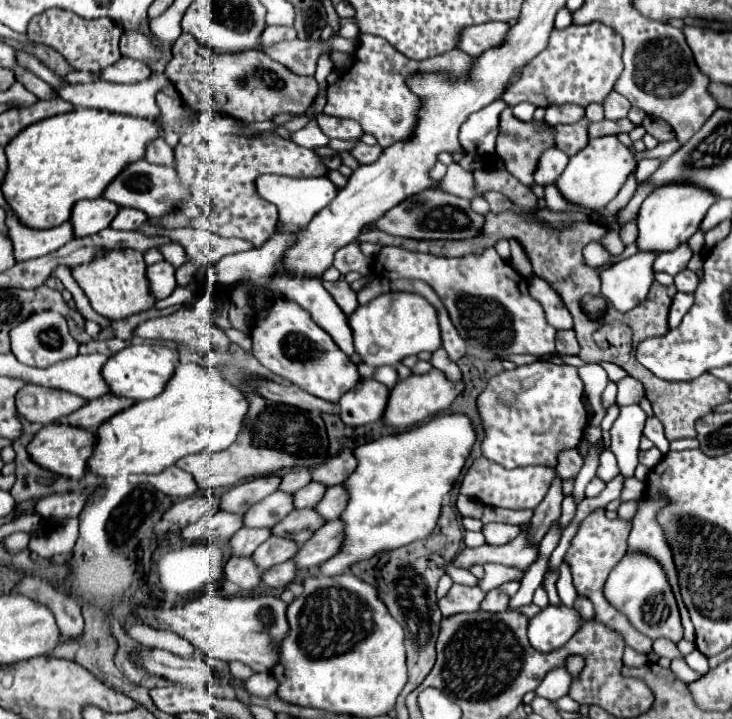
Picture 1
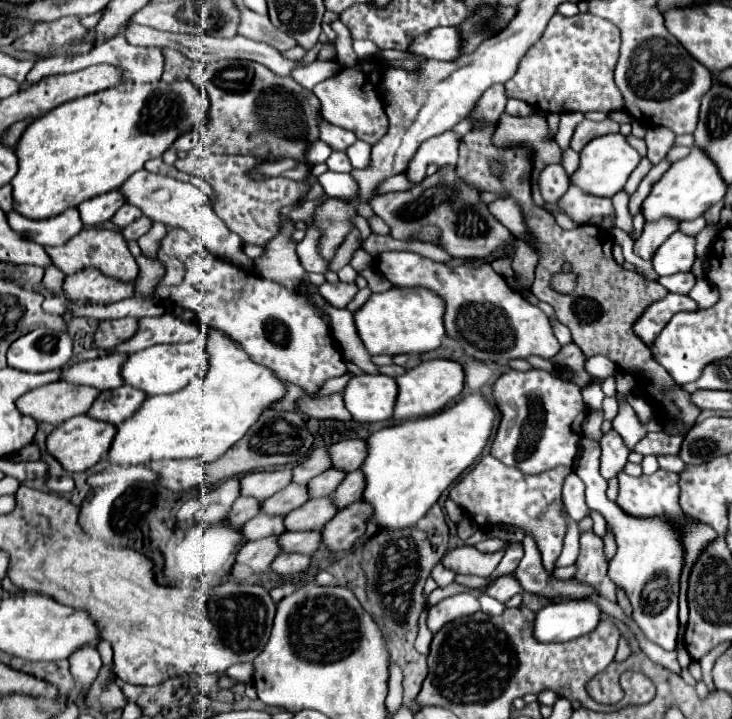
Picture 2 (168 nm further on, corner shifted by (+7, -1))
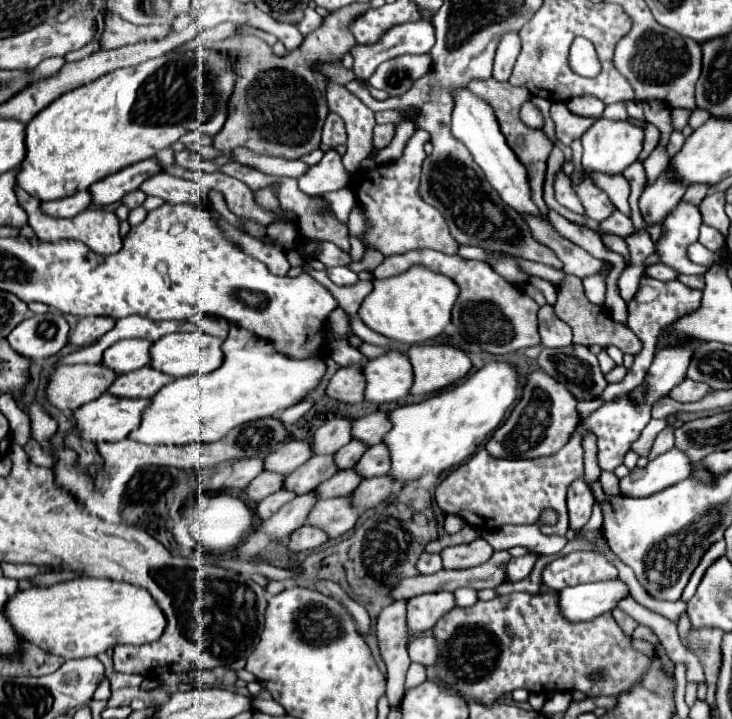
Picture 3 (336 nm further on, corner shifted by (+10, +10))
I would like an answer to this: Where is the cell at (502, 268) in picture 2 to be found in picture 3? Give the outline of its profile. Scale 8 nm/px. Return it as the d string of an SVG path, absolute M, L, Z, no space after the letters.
M537 276L530 277L530 284L542 291L545 296L546 302L550 305L555 305L557 299L557 287L552 285L550 282L543 280Z

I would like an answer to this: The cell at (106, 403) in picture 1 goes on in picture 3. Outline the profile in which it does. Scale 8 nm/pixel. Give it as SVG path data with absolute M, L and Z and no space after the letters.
M142 367L142 369L136 369L136 371L130 371L130 373L124 373L124 375L118 375L118 379L110 385L108 393L116 395L116 397L154 397L158 391L150 389L150 387L164 387L166 383L174 381L172 377L152 369L152 367Z

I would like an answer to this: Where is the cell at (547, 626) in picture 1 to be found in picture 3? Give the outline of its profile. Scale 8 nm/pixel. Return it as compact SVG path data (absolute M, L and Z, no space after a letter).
M622 579L566 587L560 591L560 609L568 621L592 621L612 611L628 595L628 585Z

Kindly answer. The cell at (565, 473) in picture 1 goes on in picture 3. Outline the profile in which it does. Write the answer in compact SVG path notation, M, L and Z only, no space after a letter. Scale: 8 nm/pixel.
M576 479L570 489L568 489L568 521L570 521L570 529L578 531L582 529L590 515L592 515L592 505L594 505L594 495L590 491L590 487L582 481Z

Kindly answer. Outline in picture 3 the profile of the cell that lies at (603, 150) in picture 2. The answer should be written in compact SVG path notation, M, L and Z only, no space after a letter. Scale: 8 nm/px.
M596 119L592 123L592 127L582 135L582 167L584 171L598 171L598 173L622 173L628 165L632 165L640 151L642 151L642 141L644 141L644 133L642 127L632 125L628 121L610 121L610 119Z

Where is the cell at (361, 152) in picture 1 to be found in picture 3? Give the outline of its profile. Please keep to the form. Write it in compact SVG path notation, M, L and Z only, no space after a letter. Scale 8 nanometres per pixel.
M330 149L324 153L322 161L312 165L304 175L300 175L298 187L310 195L320 195L322 191L332 192L348 185L348 171L342 165L342 157Z

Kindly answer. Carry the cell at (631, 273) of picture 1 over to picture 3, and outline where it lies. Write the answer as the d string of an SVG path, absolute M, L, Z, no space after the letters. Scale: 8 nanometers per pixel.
M668 165L654 183L650 183L640 197L640 211L648 223L660 223L678 205L686 185L678 179L672 165Z

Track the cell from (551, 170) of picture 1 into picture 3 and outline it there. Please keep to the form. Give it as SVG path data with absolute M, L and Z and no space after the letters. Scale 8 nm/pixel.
M560 171L558 177L556 177L554 189L556 189L556 201L558 201L562 207L566 207L566 209L570 209L570 211L574 211L574 213L578 213L578 215L584 215L584 207L582 207L580 199L576 197L576 193L574 193L572 187L570 187L570 177L566 177L562 171Z

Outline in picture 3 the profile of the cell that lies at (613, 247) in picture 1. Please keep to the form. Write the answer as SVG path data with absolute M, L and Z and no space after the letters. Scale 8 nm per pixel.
M657 263L647 267L645 273L650 277L660 280L660 281L670 281L676 280L678 277L678 272L671 267L664 265L662 263Z

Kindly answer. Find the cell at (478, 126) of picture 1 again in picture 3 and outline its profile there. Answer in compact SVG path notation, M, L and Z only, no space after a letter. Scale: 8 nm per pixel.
M510 31L510 33L502 35L498 49L496 49L494 73L492 73L492 77L496 81L508 81L512 67L514 67L514 61L520 53L520 47L522 47L522 43L520 43L520 37L518 37L518 31Z

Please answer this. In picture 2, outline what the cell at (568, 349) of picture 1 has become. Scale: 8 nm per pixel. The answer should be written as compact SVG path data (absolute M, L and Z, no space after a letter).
M569 342L565 346L561 346L561 350L553 356L553 358L541 358L541 356L529 356L527 362L533 368L543 368L549 370L551 374L563 378L563 380L571 380L575 384L579 384L581 388L593 380L593 376L589 376L583 368L585 362L585 354L577 348L575 342Z

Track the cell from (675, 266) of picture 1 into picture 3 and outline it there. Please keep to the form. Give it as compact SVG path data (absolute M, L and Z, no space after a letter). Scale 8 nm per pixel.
M680 201L680 205L676 205L676 209L664 219L664 237L656 245L656 251L662 255L662 263L684 275L704 275L708 267L694 265L686 257L686 247L698 239L700 225L700 209L692 203Z

